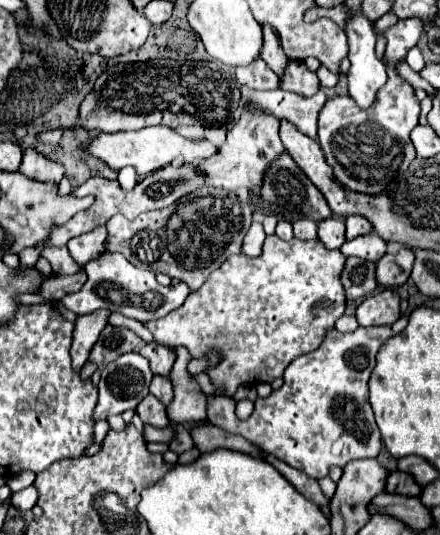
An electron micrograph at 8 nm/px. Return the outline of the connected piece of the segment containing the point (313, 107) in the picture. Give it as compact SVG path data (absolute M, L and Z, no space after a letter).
M242 88L242 102L248 104L254 110L262 110L268 114L274 114L278 120L286 118L292 124L296 124L296 128L310 136L316 138L316 120L318 120L318 112L324 106L326 94L322 90L318 90L314 96L306 98L294 92L286 92L282 88L276 90L266 90L266 92L258 92L258 90L250 90L250 88Z

